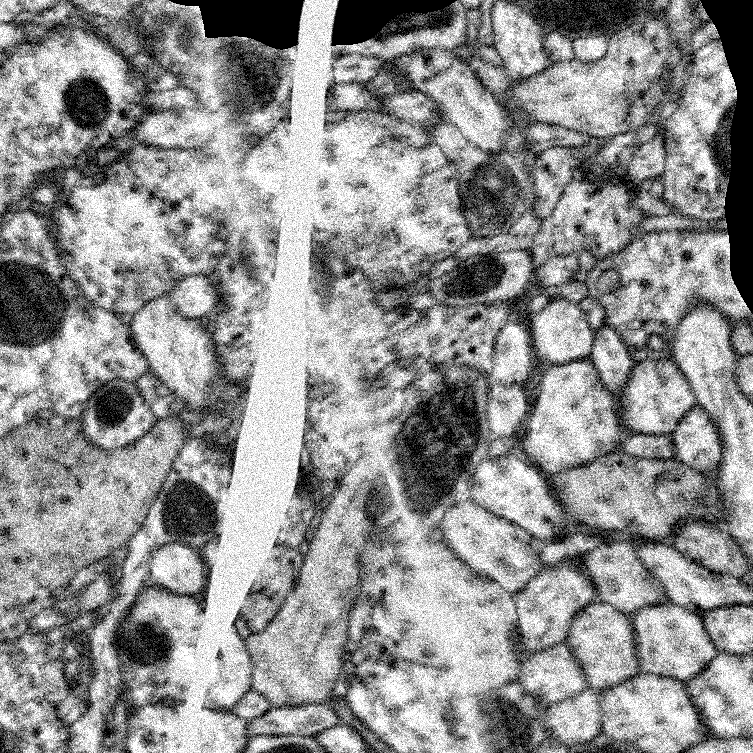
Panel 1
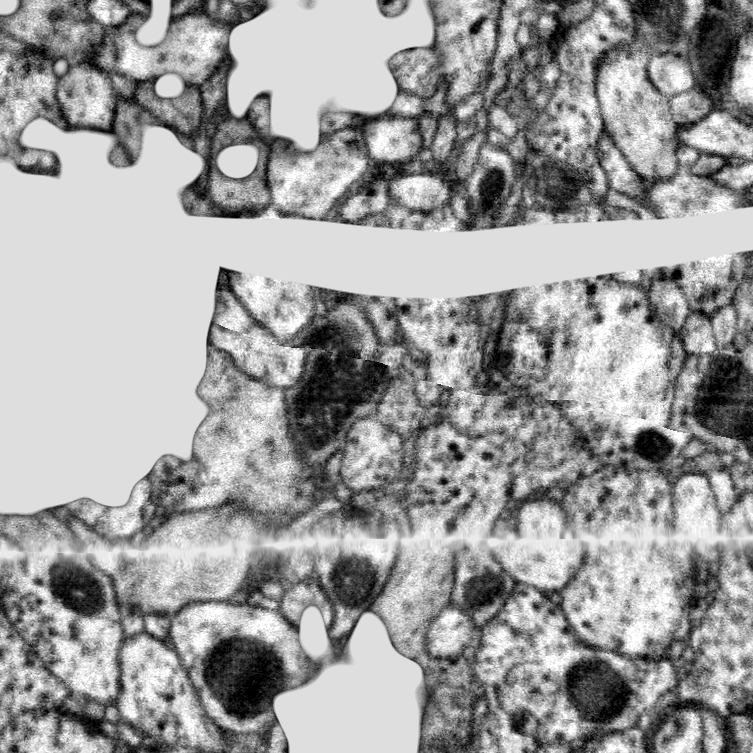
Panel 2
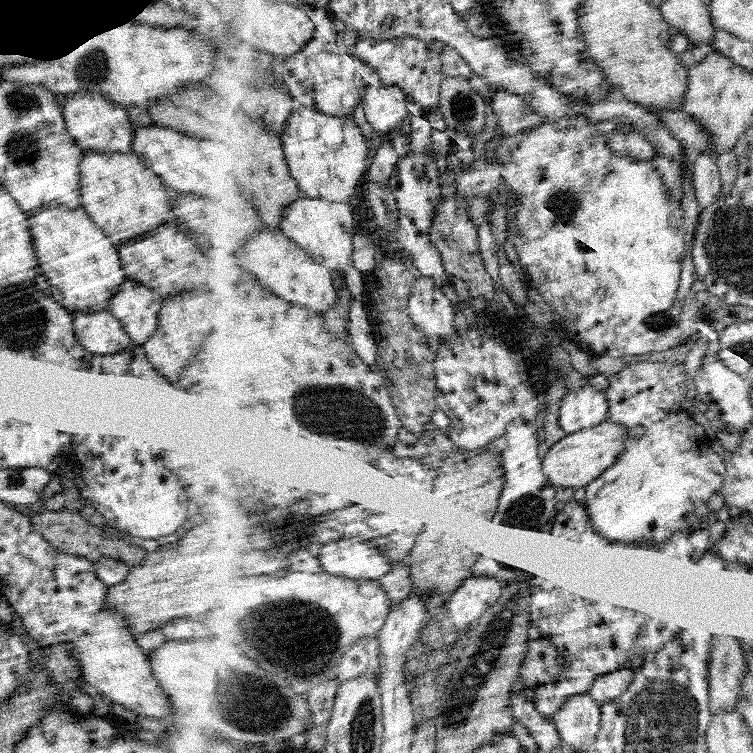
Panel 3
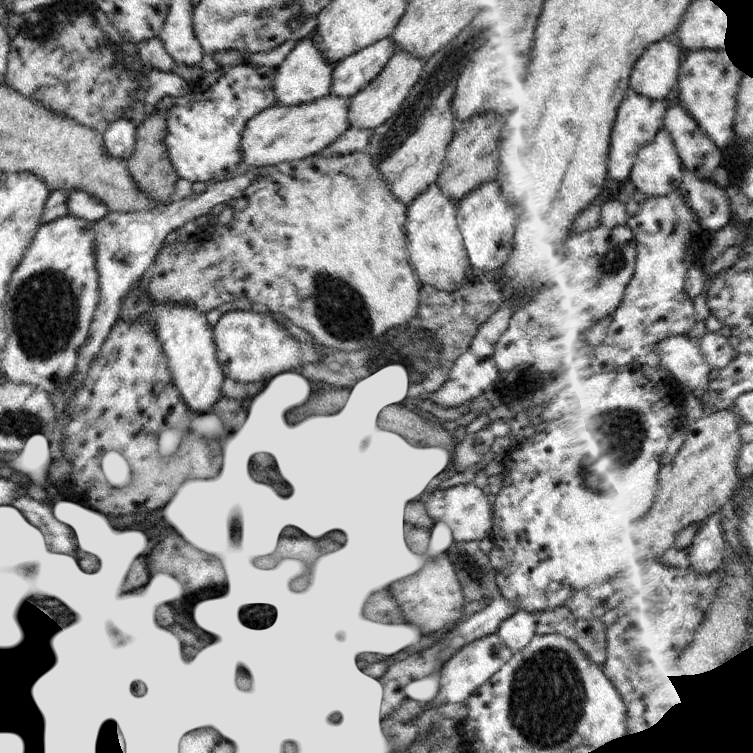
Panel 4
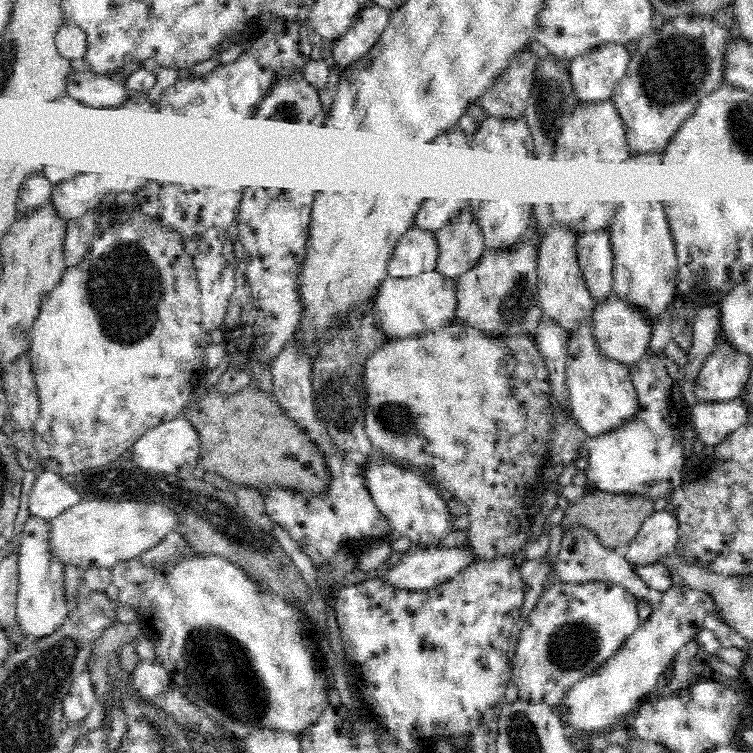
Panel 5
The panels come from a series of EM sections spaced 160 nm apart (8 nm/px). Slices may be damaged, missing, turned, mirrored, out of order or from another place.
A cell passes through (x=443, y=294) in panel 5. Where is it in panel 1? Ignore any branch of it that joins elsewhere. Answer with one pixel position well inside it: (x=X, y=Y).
(x=488, y=544)

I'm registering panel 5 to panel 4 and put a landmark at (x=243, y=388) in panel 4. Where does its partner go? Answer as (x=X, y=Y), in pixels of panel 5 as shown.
(x=396, y=543)

